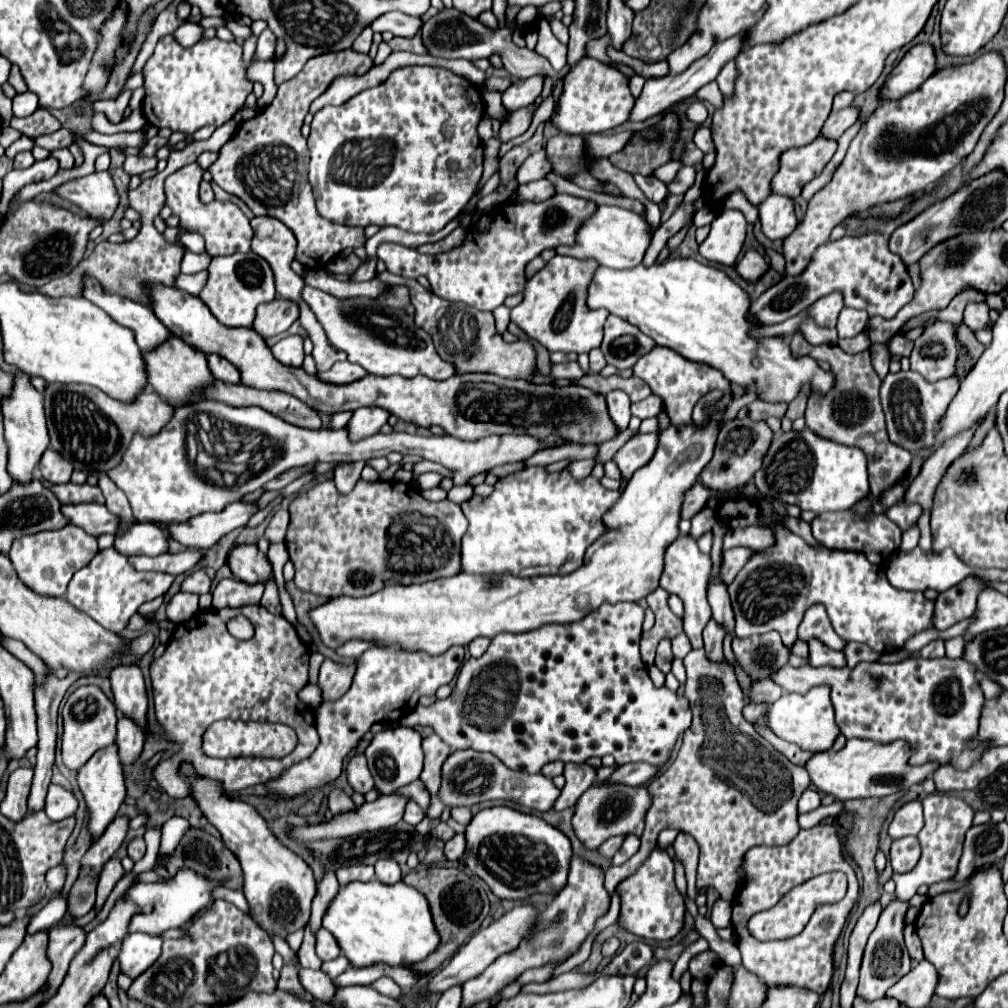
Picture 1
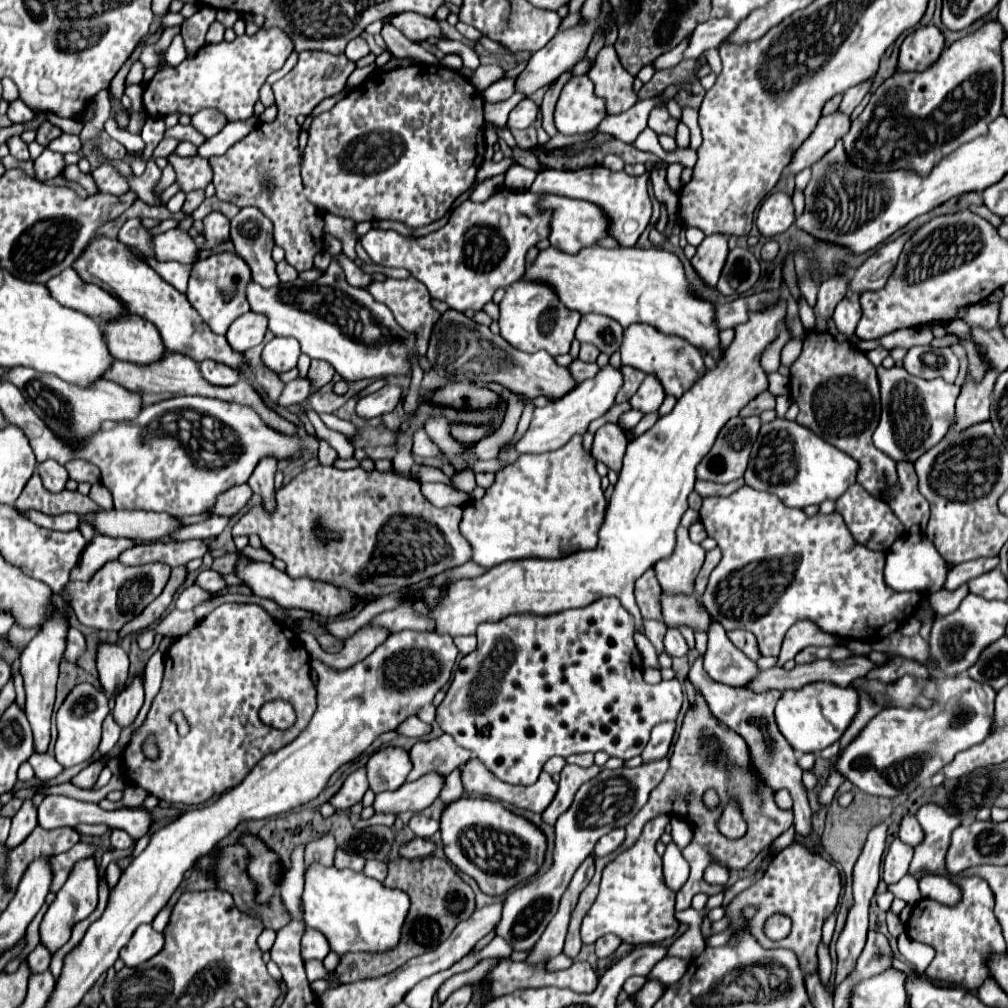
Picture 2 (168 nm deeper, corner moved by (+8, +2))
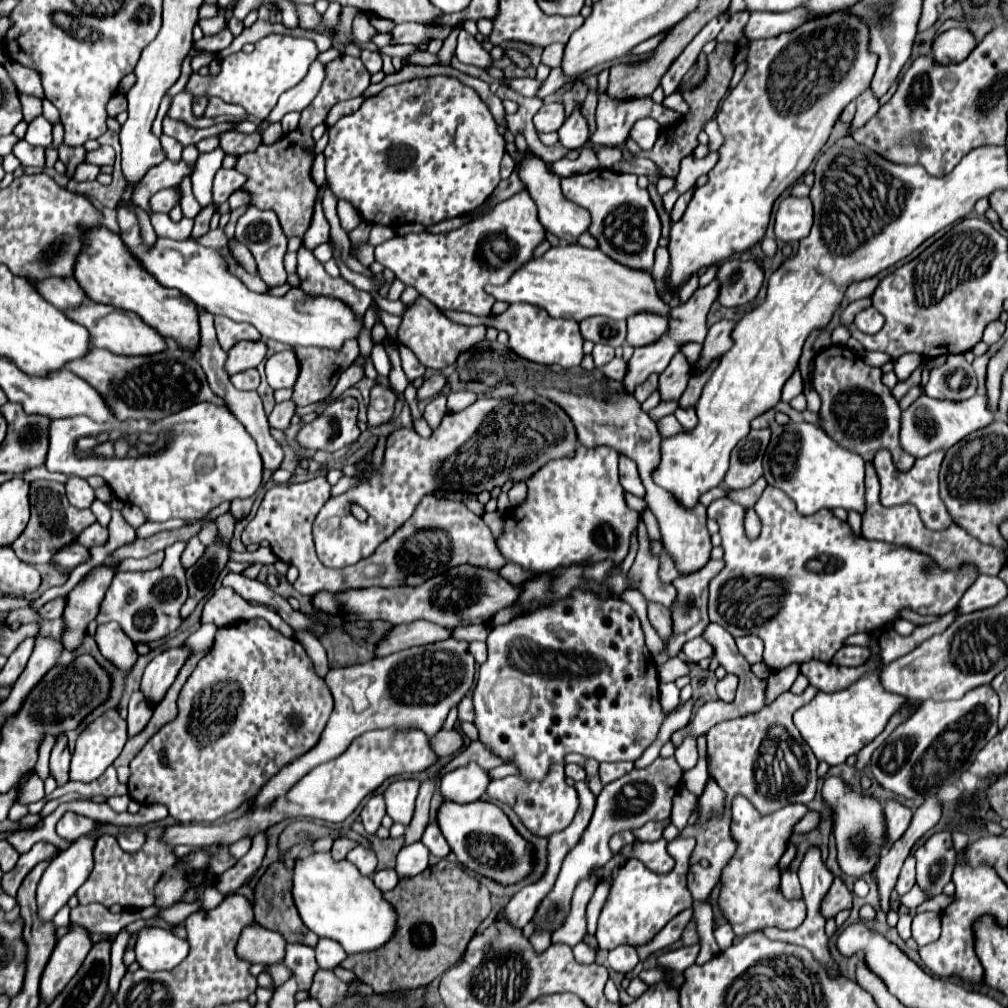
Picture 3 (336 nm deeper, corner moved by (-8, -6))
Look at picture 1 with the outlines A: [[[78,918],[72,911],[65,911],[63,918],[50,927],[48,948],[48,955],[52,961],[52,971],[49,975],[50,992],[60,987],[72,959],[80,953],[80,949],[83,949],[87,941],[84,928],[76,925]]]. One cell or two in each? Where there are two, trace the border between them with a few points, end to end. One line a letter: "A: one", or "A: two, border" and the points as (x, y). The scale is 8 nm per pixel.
A: one

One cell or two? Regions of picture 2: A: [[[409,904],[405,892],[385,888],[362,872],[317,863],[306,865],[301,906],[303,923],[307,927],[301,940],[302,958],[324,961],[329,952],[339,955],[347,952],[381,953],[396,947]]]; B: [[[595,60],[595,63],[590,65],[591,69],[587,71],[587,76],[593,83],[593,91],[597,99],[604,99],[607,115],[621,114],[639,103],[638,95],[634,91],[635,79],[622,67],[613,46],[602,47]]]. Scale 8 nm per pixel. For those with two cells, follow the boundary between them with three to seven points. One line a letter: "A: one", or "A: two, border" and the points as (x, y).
A: two, border (307, 927), (317, 929), (327, 941), (331, 951)
B: one

